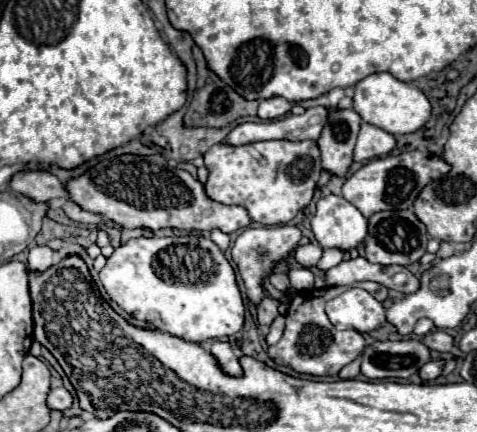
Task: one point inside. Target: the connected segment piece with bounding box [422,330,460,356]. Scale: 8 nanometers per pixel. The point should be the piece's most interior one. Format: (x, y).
(438, 340)

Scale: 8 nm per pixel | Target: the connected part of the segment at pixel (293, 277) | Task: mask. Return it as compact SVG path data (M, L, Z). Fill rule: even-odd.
M296 266L288 272L290 276L290 284L302 292L302 290L312 290L314 288L314 274L308 270L308 268L302 268L302 266Z

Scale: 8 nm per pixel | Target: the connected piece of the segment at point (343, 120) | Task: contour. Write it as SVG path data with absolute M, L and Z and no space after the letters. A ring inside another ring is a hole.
M334 110L328 116L318 148L322 152L322 168L334 176L346 176L354 162L354 146L362 118L354 110Z

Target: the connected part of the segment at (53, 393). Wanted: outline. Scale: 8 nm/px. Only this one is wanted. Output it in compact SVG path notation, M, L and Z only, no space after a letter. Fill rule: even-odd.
M52 388L48 394L48 406L52 410L66 410L72 406L72 396L66 388Z

